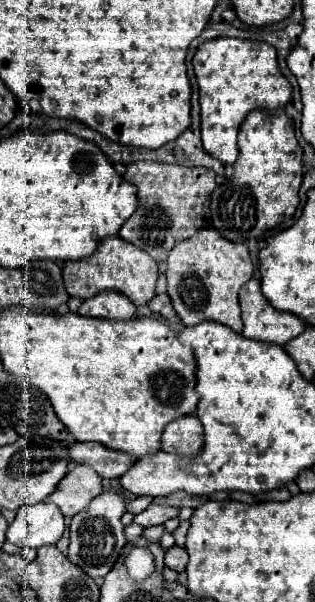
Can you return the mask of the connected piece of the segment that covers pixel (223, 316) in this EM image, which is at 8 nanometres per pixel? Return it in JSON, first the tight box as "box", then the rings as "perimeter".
{"box":[166,228,254,334],"perimeter":[[[214,228],[200,230],[190,240],[176,244],[166,260],[168,294],[182,322],[194,326],[204,320],[212,320],[238,334],[242,334],[238,292],[246,280],[252,278],[252,272],[254,264],[246,244],[230,244],[228,240],[222,240]]]}

